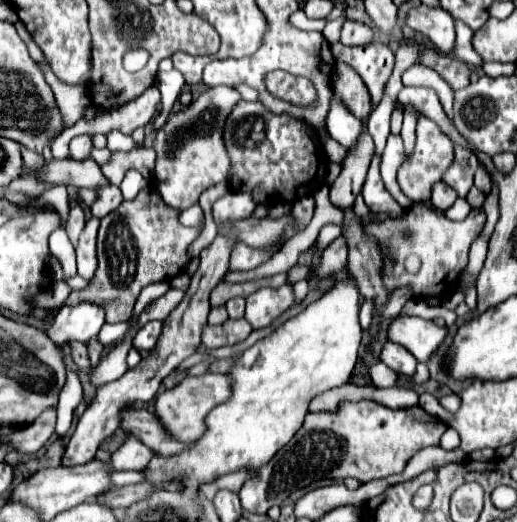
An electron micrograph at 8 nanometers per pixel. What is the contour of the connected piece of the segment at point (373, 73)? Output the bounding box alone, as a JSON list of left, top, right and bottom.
[331,42,395,110]

